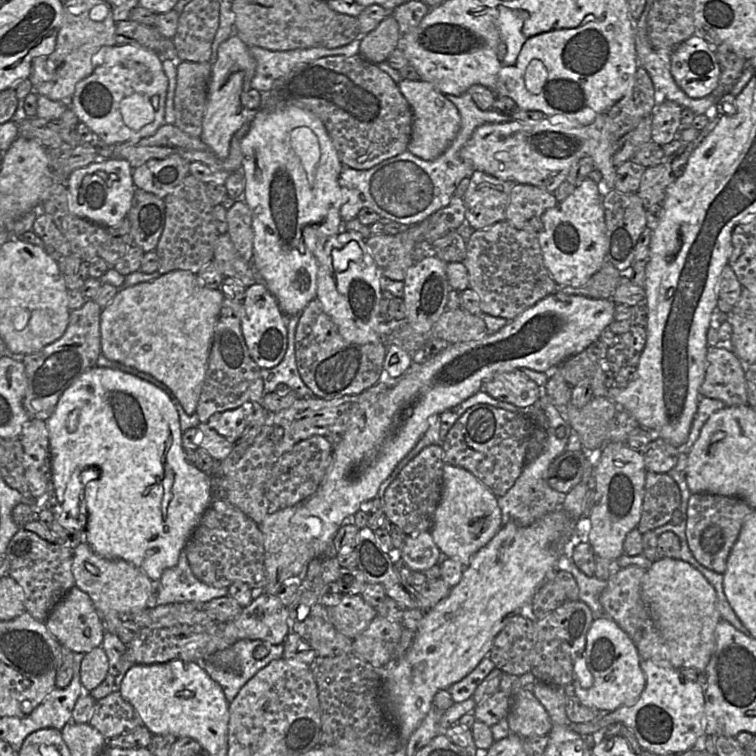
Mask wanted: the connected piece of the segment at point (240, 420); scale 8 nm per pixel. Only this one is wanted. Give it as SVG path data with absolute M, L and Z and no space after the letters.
M245 402L236 409L215 413L209 418L207 424L227 441L235 443L249 424L255 403L259 402Z

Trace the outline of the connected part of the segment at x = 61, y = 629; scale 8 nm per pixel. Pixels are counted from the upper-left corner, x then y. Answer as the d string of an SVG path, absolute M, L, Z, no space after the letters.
M72 587L54 607L45 621L45 625L54 638L71 651L88 653L102 645L105 630L101 615L95 608L92 600L82 590Z

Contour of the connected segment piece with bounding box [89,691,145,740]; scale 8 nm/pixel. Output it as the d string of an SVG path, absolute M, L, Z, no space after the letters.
M119 691L96 701L89 724L107 740L145 726L137 711Z

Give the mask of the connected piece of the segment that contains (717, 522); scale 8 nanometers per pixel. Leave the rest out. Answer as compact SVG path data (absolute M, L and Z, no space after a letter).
M710 493L691 494L688 501L686 538L694 558L704 567L723 574L743 522L754 510L741 498Z

